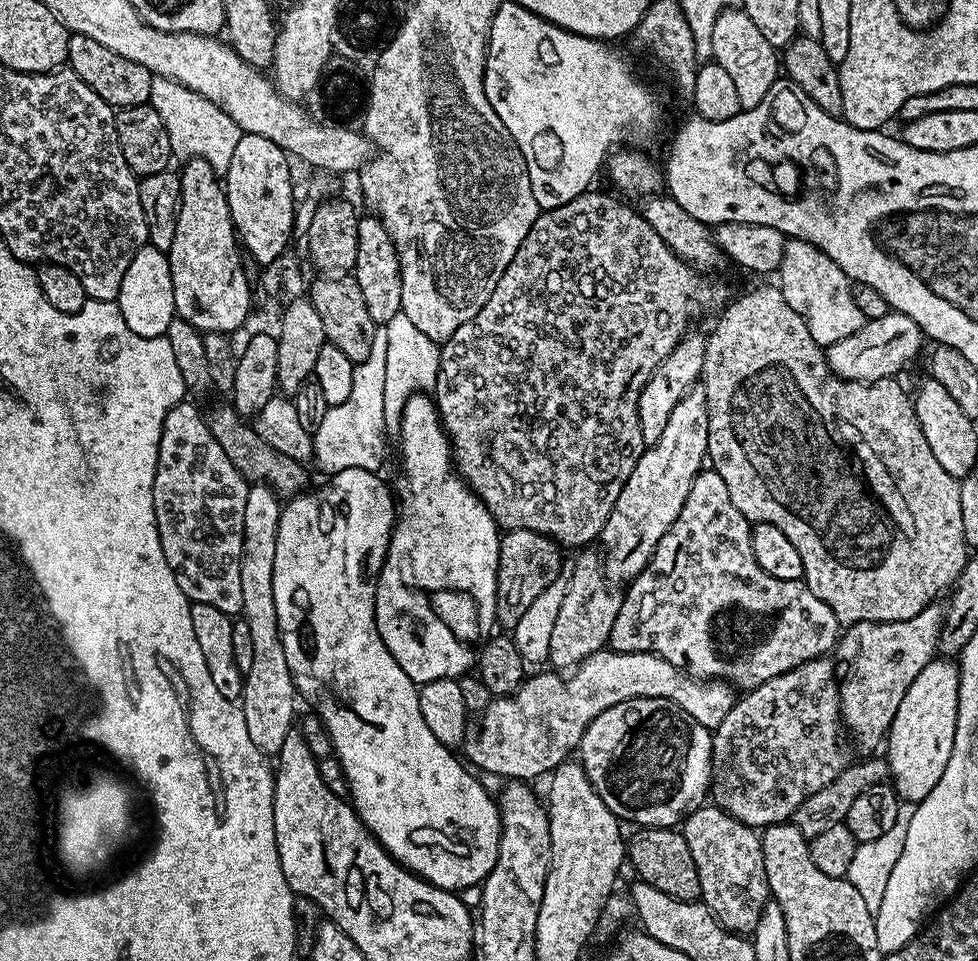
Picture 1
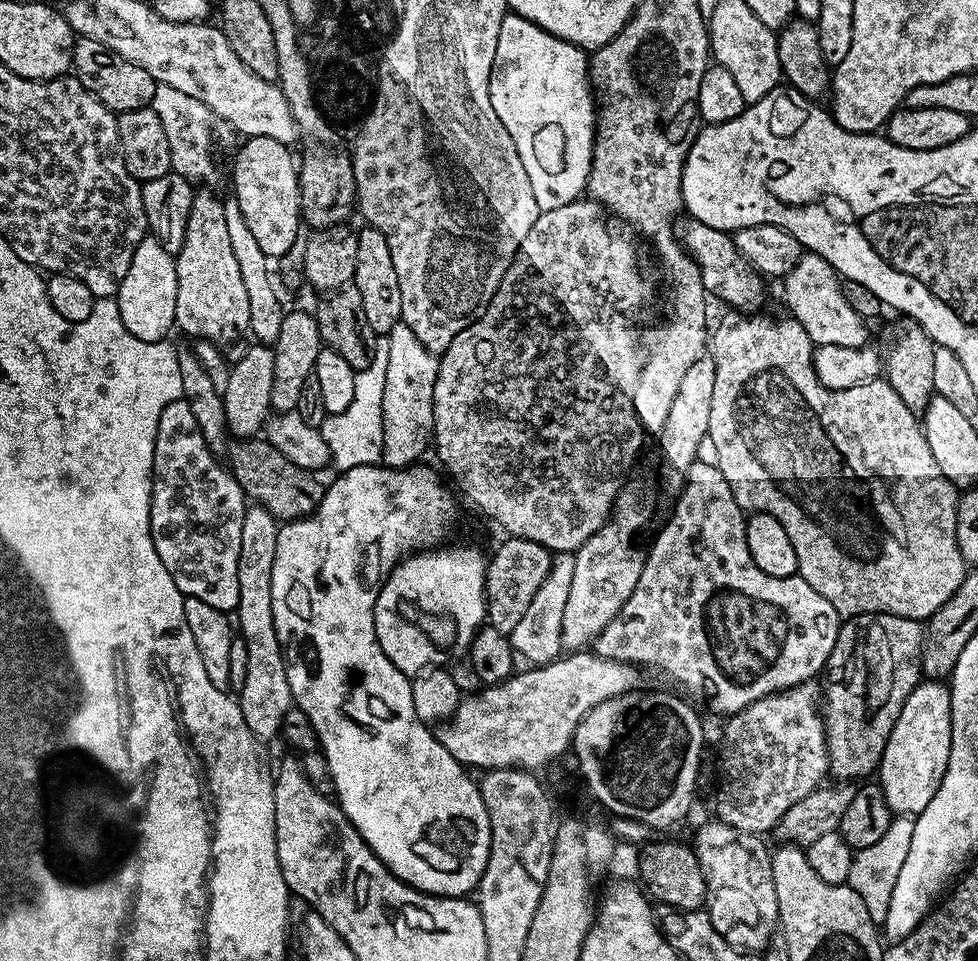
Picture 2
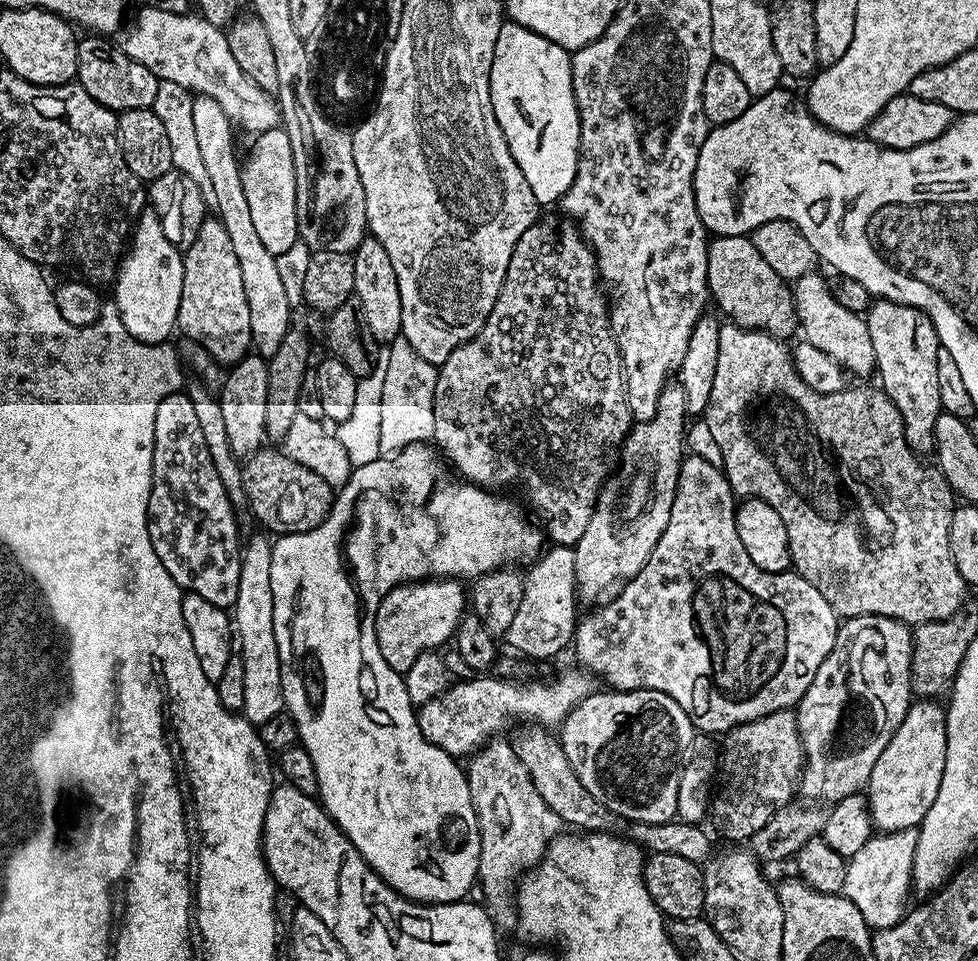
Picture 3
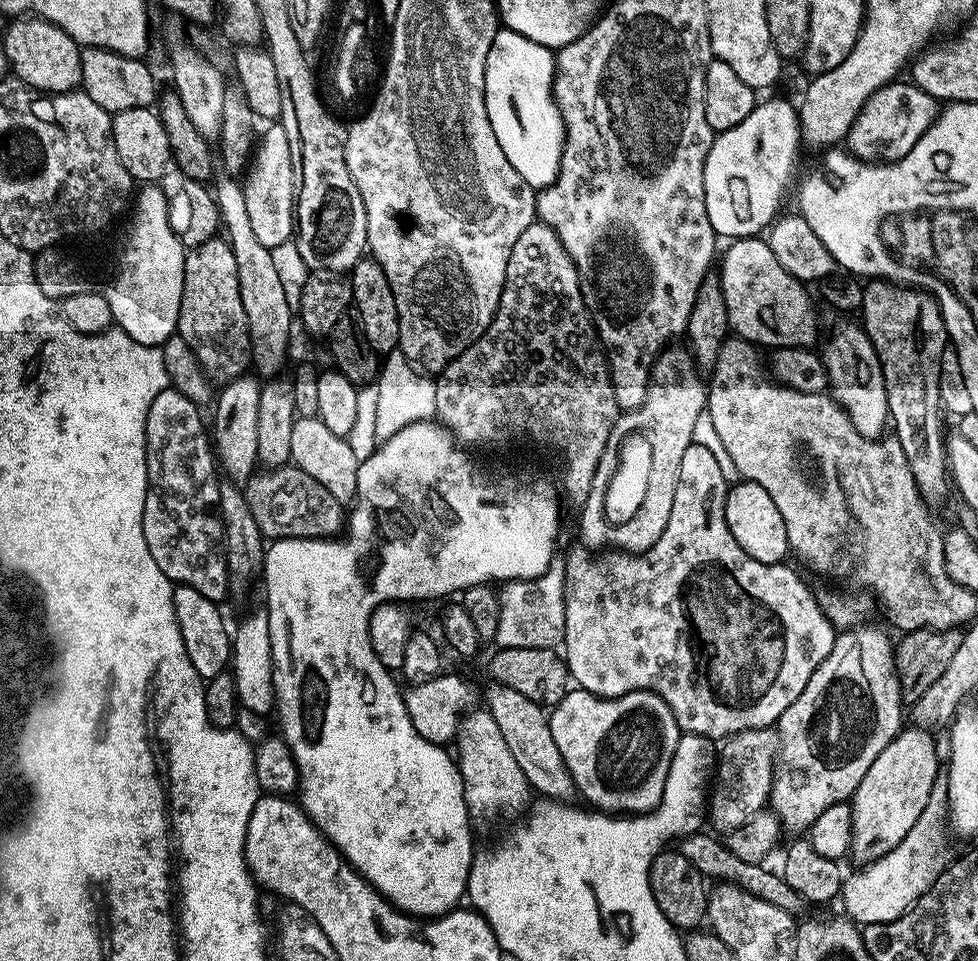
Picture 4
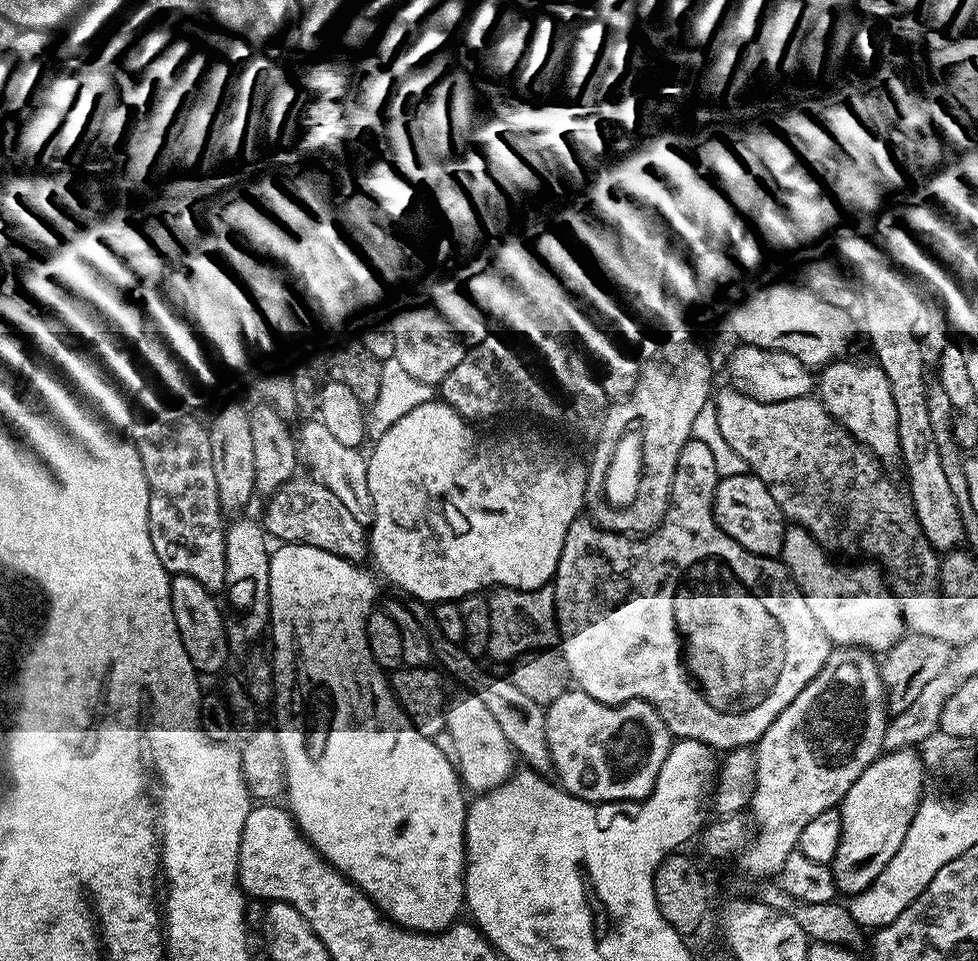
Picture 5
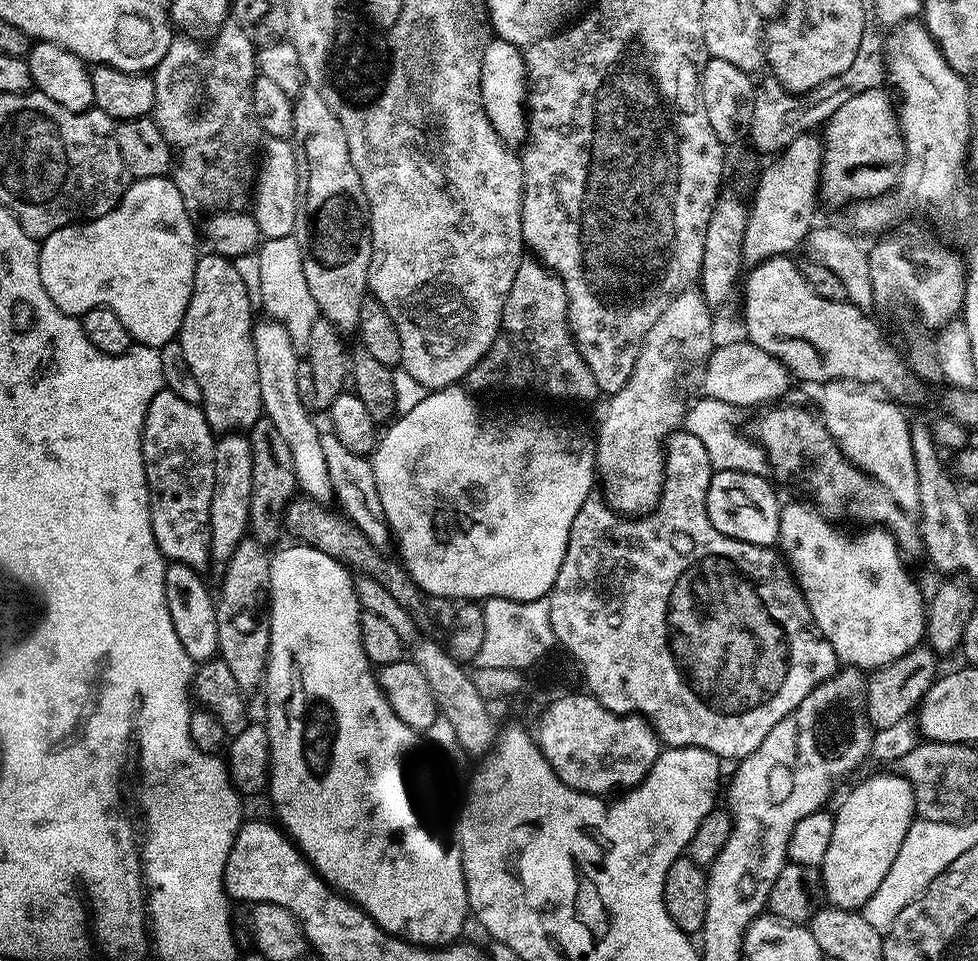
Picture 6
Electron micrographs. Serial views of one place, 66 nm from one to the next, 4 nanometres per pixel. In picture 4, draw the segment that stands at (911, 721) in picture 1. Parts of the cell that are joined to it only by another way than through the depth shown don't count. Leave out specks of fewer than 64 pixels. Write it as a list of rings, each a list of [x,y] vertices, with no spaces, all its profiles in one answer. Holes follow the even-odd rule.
[[[905,727],[893,738],[886,750],[874,758],[874,766],[866,770],[866,778],[852,795],[852,850],[851,859],[863,866],[871,860],[882,858],[906,834],[910,826],[918,822],[926,802],[930,802],[932,787],[936,777],[941,775],[942,760],[936,757],[936,744],[932,741],[933,733],[926,728]]]

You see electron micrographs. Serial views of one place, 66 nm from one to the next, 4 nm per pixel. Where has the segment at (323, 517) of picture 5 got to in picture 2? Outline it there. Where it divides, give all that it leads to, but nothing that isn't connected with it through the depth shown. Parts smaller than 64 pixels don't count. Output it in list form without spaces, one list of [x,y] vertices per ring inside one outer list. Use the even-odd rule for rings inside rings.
[[[236,438],[228,445],[226,464],[232,477],[242,486],[245,497],[252,504],[260,504],[278,522],[301,520],[319,506],[325,485],[316,481],[313,473],[302,466],[294,466],[282,450],[274,450],[267,438]]]

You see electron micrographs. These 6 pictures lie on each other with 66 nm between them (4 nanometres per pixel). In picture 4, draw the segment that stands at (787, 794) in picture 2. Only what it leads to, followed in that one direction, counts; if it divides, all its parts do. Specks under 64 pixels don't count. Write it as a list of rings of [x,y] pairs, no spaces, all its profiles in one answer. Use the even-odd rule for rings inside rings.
[[[772,728],[739,732],[719,745],[714,783],[710,788],[710,824],[717,833],[738,830],[738,826],[765,811],[772,795],[772,776],[776,773],[777,759],[778,736]]]

